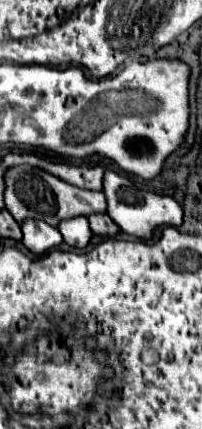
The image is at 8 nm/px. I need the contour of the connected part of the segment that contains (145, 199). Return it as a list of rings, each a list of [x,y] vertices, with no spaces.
[[[111,170],[105,172],[103,192],[107,196],[107,214],[129,236],[135,236],[139,240],[151,240],[157,228],[165,228],[165,226],[179,228],[183,224],[183,208],[173,198],[139,190],[129,178],[117,172],[111,172]]]

